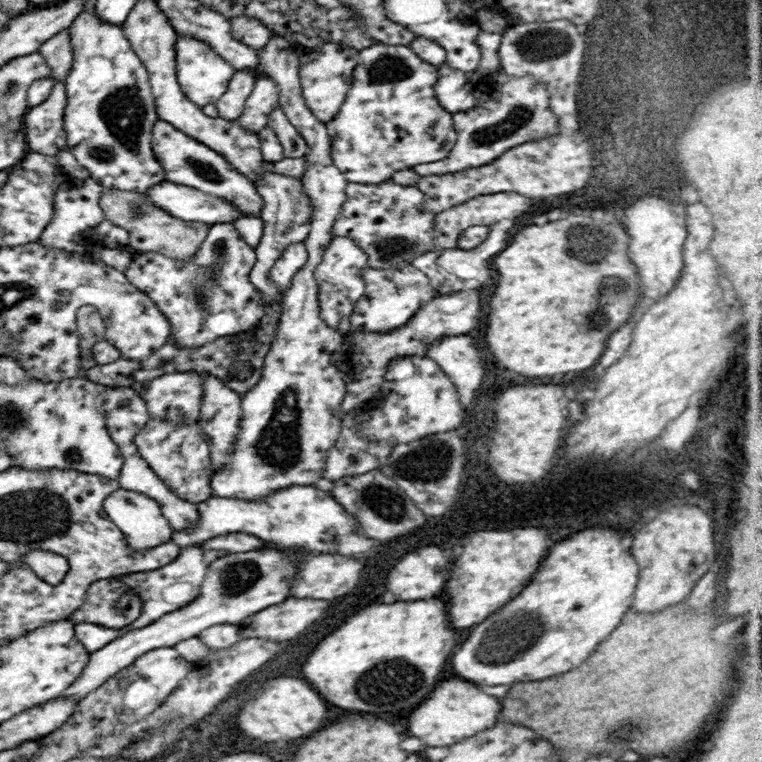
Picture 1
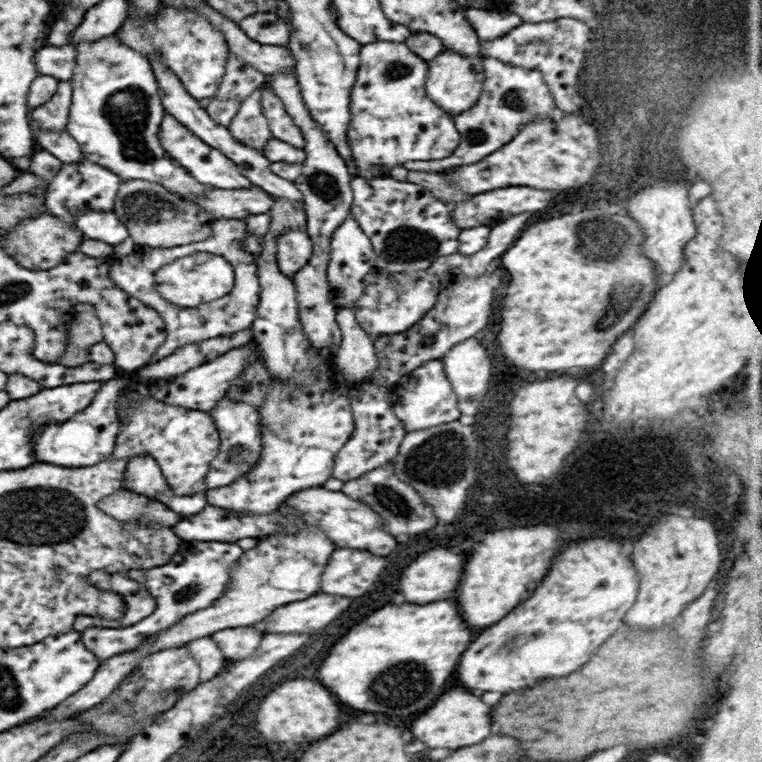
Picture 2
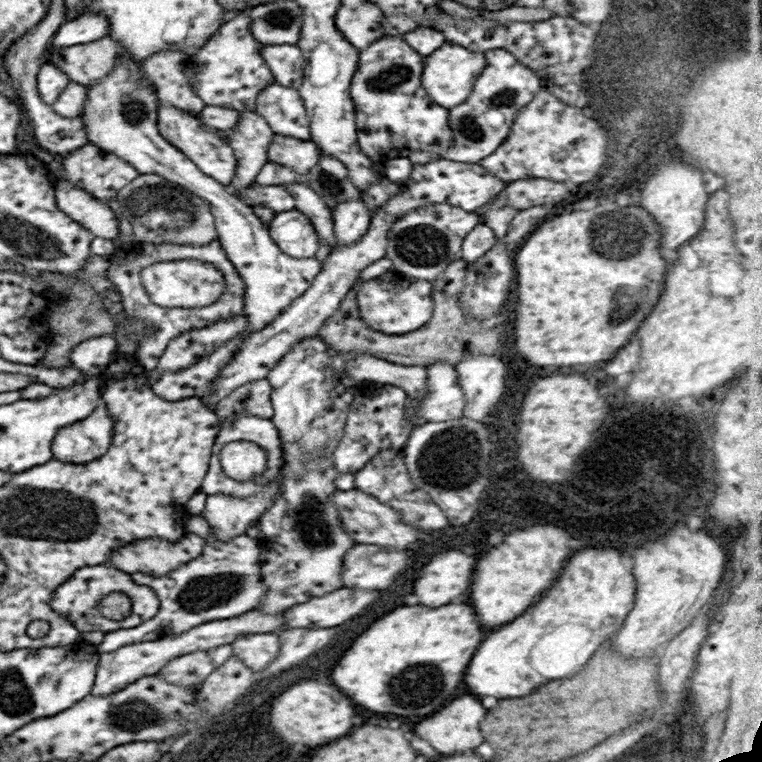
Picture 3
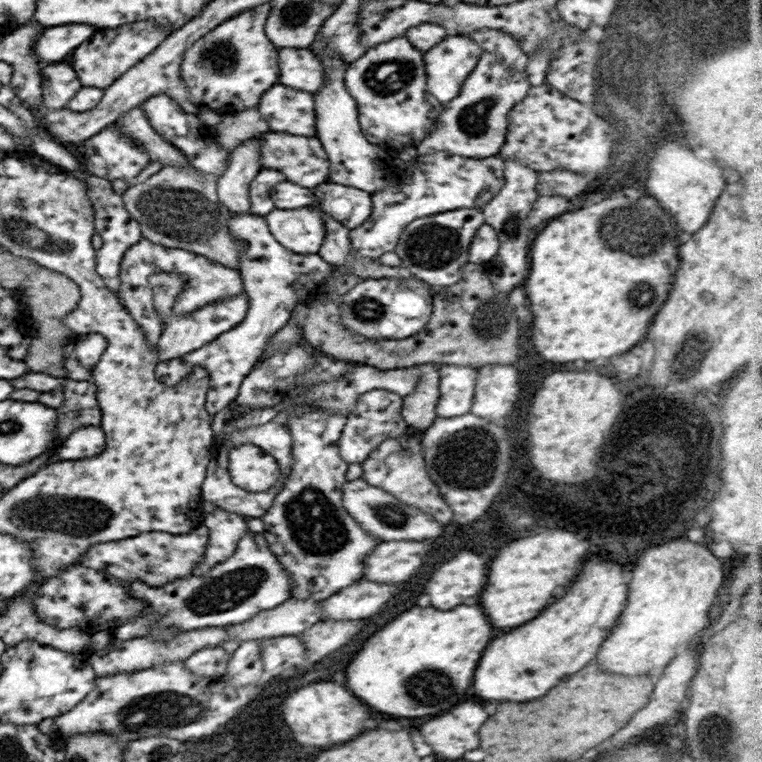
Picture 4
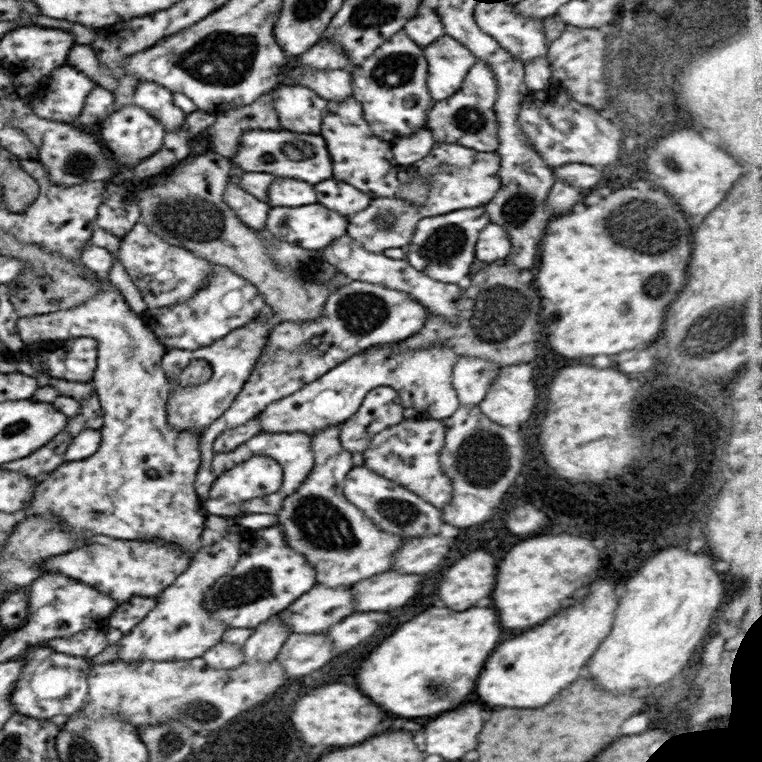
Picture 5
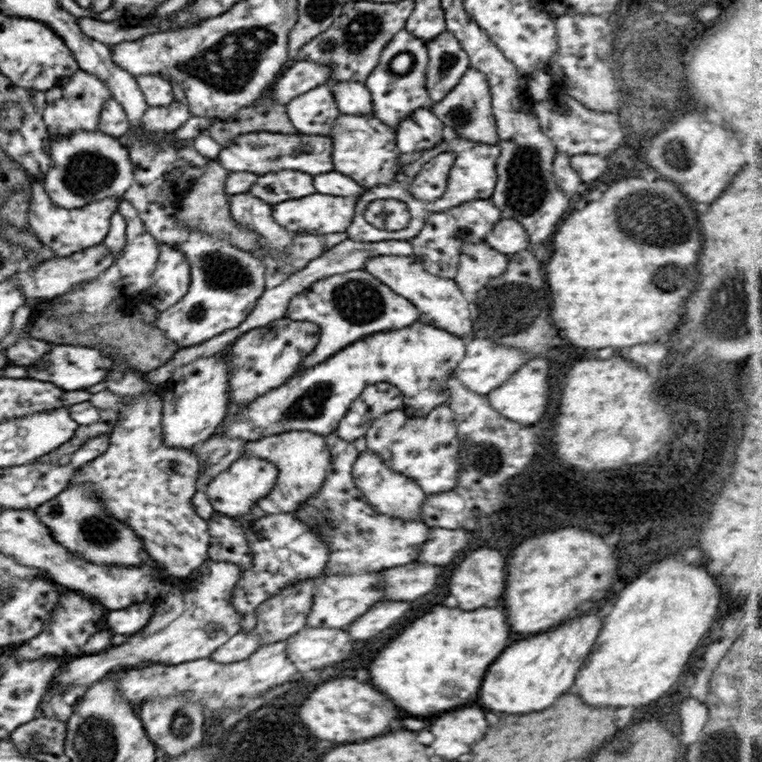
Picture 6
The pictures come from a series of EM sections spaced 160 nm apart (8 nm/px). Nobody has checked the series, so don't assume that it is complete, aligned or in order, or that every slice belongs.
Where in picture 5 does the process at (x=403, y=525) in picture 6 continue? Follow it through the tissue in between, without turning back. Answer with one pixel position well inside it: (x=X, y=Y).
(x=344, y=546)

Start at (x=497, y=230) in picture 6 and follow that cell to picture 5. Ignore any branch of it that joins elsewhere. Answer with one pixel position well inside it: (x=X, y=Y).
(x=493, y=244)

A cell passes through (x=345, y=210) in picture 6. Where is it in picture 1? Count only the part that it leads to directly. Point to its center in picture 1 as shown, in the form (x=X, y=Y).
(x=282, y=273)

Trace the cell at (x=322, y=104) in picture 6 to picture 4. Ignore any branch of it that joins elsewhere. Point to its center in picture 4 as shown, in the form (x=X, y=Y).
(x=286, y=110)

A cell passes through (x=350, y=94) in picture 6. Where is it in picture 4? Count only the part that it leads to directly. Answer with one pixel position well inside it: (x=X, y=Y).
(x=300, y=69)

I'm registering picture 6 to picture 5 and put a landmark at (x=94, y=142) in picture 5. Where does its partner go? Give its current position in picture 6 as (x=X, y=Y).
(x=101, y=148)

